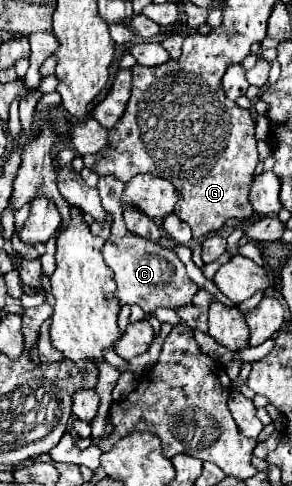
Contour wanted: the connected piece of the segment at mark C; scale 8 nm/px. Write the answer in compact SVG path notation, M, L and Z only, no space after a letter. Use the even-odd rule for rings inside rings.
M117 213L111 225L111 237L103 245L103 259L113 271L113 279L117 283L115 297L123 305L139 305L145 313L153 313L157 307L185 307L191 305L199 287L187 277L183 261L177 257L173 249L163 249L161 245L135 237L127 233L125 223L121 225L123 215Z

